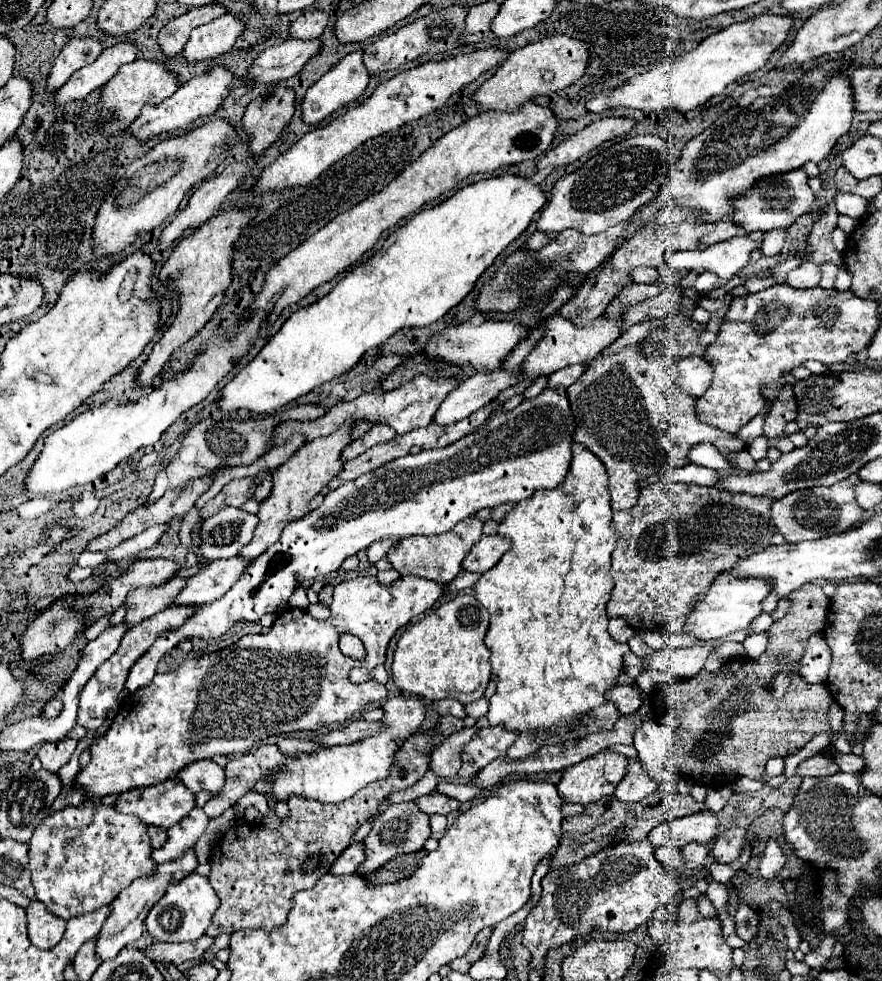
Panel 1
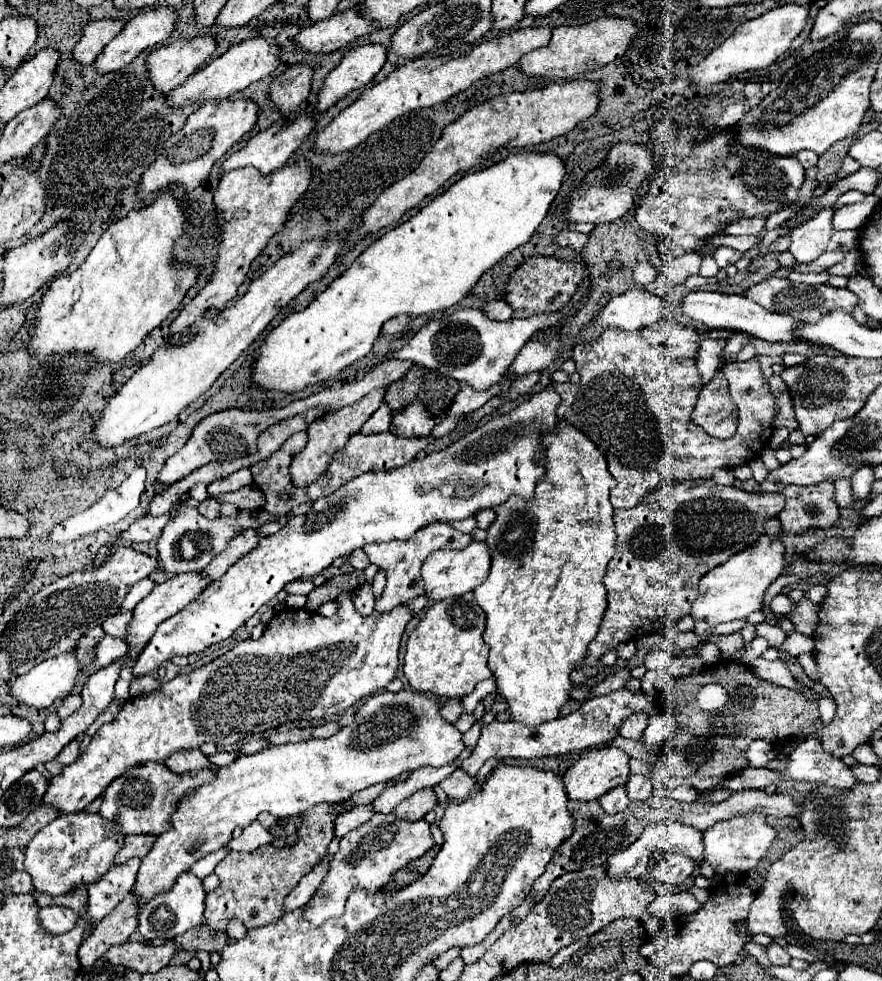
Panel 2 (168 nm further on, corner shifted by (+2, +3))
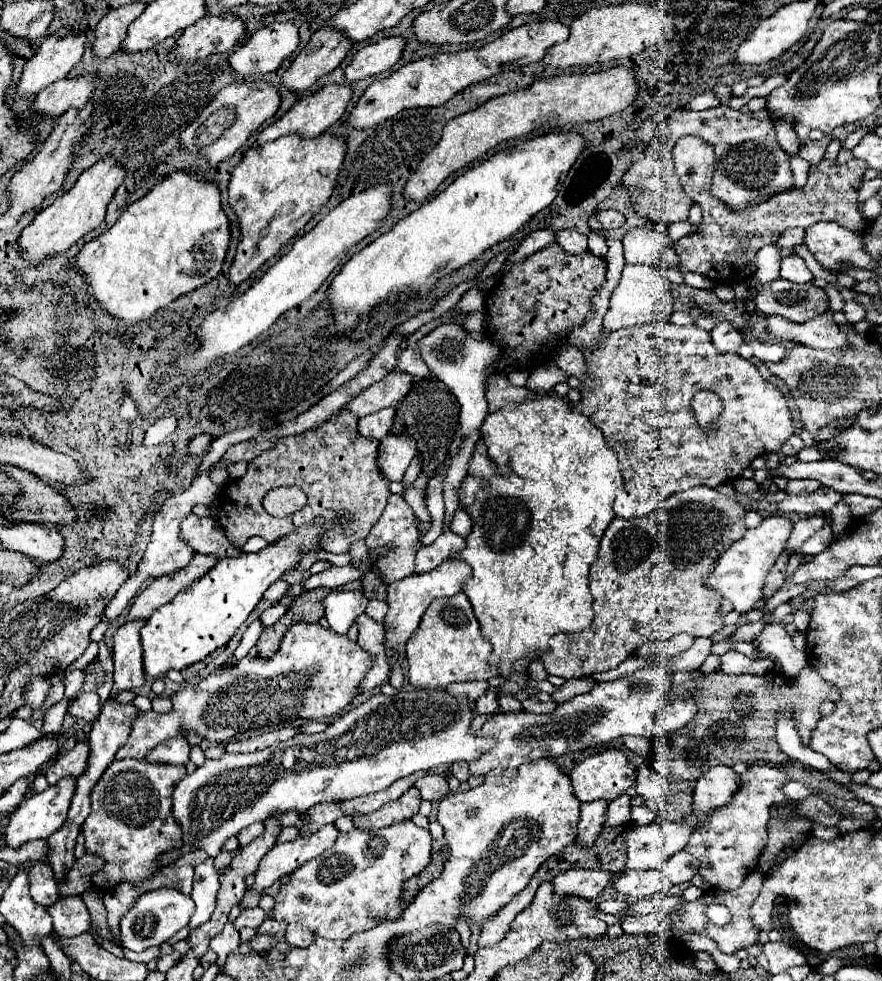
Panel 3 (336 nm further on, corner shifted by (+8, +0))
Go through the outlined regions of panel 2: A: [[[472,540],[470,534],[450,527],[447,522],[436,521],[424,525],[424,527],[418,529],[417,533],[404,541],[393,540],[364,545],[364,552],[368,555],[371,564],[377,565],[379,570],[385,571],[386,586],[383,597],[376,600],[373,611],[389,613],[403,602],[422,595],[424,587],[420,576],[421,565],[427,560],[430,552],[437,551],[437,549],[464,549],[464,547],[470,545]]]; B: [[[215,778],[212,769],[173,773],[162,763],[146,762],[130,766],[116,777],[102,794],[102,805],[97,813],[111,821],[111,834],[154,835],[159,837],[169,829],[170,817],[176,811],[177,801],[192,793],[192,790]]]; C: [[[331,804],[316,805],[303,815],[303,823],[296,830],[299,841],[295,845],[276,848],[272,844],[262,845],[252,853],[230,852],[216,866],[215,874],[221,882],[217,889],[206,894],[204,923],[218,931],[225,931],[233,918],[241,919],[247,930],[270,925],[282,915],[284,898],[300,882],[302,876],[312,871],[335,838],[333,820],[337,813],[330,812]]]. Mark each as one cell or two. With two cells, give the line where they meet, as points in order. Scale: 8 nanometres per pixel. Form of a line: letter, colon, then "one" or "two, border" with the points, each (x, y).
A: one
B: one
C: one

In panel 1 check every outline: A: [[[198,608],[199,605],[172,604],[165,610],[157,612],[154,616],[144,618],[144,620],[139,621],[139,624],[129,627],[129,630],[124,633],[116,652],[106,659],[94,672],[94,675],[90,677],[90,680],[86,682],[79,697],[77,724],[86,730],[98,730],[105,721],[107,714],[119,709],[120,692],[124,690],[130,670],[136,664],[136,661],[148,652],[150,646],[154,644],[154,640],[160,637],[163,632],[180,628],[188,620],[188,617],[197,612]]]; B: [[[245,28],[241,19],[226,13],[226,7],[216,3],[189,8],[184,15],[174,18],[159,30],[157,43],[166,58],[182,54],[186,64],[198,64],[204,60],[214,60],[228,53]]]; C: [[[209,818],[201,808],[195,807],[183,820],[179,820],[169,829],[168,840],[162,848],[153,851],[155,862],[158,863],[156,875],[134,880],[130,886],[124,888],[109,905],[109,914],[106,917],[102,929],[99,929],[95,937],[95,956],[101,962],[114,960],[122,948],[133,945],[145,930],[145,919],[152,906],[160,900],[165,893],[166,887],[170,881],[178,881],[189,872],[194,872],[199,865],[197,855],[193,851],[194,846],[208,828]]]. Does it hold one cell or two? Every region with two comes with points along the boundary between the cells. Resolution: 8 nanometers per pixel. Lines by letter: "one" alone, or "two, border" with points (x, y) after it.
A: one
B: two, border (225, 13), (196, 27), (189, 34), (181, 53)
C: two, border (192, 851), (188, 850), (183, 855), (158, 865)

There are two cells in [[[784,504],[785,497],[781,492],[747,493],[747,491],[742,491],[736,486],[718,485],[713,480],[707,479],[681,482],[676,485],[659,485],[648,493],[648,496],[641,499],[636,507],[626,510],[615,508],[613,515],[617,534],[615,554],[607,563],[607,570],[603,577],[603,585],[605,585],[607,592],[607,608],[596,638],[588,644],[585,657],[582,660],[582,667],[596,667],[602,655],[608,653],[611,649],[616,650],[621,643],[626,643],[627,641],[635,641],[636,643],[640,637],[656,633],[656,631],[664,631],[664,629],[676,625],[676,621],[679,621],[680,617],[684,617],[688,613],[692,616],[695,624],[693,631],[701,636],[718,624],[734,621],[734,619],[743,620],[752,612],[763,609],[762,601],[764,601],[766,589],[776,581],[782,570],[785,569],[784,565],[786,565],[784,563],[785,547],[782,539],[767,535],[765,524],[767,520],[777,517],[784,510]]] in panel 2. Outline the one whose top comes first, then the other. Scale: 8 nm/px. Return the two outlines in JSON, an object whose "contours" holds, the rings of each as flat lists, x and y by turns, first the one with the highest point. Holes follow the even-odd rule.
{"contours":[[[693,480,676,485,659,485,632,509,615,508,613,520,617,534,615,554,607,563,603,585,607,592,607,608,596,638,588,644,582,667,596,667,598,660,621,643,664,631,680,617,688,615,698,597,699,580,708,571,723,565,729,557,746,549,765,533,767,520,784,510,783,493,751,493,736,486,718,485,713,480]],[[767,532,757,537,752,545,729,557,723,565,708,571,699,580,698,597,693,602,690,615,695,624,693,631,704,635,710,628,727,621,743,620,752,612,763,609,762,601,766,589,772,585,785,569,785,547,782,539,771,537]]]}

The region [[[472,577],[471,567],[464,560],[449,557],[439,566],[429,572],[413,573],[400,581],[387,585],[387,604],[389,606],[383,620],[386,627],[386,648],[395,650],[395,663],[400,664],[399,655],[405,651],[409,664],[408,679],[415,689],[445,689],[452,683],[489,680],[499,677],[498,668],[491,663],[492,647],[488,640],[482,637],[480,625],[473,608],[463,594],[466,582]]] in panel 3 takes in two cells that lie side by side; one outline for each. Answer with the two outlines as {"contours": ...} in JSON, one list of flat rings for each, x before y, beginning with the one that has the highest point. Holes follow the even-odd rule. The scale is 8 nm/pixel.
{"contours":[[[449,557,442,561,439,566,429,570,429,572,413,573,405,576,400,581,392,582,387,585,387,604,389,606,386,617,383,620,386,627,385,641,386,648,395,650,395,663,400,664,399,655,405,651,410,636,417,631,422,615,436,598,451,598,464,591,466,582,472,577,471,567,464,560]],[[465,594,436,598,422,615,417,631,405,646,408,679,415,689,445,689,452,683,489,680,499,677,491,663,492,647,482,637,480,625]]]}

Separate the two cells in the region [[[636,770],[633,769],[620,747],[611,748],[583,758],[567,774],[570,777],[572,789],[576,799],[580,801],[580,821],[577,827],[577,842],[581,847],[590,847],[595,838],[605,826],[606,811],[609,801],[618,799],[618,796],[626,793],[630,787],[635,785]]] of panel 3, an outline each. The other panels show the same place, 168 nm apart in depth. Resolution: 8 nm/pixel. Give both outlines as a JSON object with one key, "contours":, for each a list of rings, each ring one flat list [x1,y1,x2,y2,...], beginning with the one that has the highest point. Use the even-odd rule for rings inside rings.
{"contours":[[[611,746,604,752,583,758,567,775,570,777,576,799,580,803,586,803,593,802,593,800,611,801,618,799,618,796,626,793,626,790,635,785,636,773,626,755,621,752,620,747]],[[593,800,580,803,580,821,577,827,577,842,581,847,590,847,605,826,606,811,609,801]]]}

